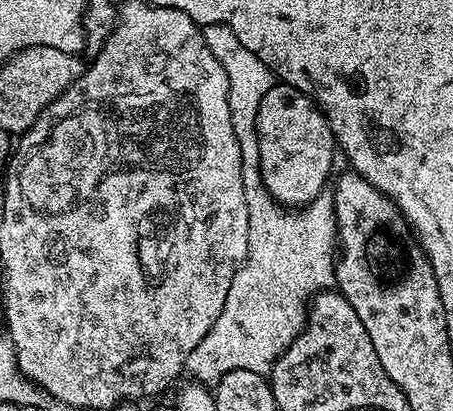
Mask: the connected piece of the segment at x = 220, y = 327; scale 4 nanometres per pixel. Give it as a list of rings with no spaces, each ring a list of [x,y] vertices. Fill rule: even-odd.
[[[212,24],[202,27],[202,35],[212,48],[212,56],[220,60],[220,68],[224,68],[224,76],[228,76],[228,112],[232,112],[232,132],[236,132],[236,144],[240,144],[242,157],[242,175],[244,176],[244,200],[248,204],[248,252],[242,267],[232,280],[232,288],[228,288],[228,300],[224,300],[224,308],[220,308],[220,316],[216,316],[216,324],[208,328],[208,336],[196,344],[196,348],[188,356],[185,369],[190,370],[191,379],[210,388],[228,372],[247,370],[257,374],[269,375],[274,361],[279,358],[300,336],[306,327],[308,303],[314,295],[323,293],[336,282],[336,243],[338,240],[338,221],[334,211],[333,193],[317,194],[308,205],[301,208],[280,206],[268,192],[262,182],[260,172],[260,144],[258,143],[258,113],[260,100],[264,100],[264,92],[276,84],[274,73],[240,40],[232,28]]]

